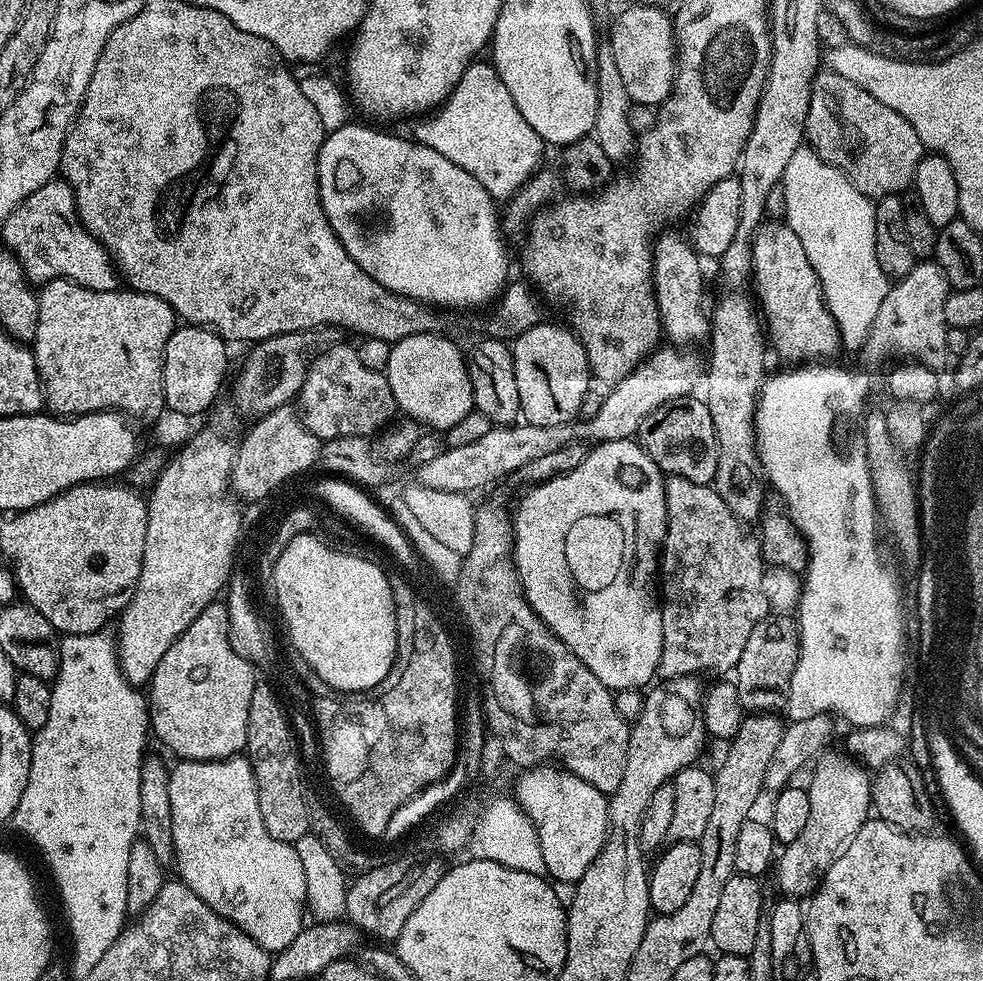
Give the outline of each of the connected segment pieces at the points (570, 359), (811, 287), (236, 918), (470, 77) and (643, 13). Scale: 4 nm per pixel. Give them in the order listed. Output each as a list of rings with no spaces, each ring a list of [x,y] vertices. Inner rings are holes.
[[[535,324],[526,334],[517,336],[510,344],[514,358],[514,378],[518,382],[518,398],[523,419],[534,426],[571,424],[580,415],[582,398],[590,391],[590,369],[586,350],[571,327],[559,328],[556,324]]]
[[[765,222],[761,224],[752,237],[752,271],[751,279],[756,279],[756,290],[760,294],[760,302],[764,306],[766,318],[766,336],[776,347],[776,352],[784,360],[792,362],[816,362],[821,358],[832,358],[842,348],[840,331],[834,318],[824,304],[824,291],[818,282],[818,274],[814,274],[814,266],[810,266],[810,258],[806,258],[806,250],[802,250],[802,242],[794,230],[790,230],[787,222]]]
[[[244,754],[230,756],[226,760],[181,759],[177,764],[180,765],[176,769],[173,767],[168,773],[168,789],[170,790],[170,810],[174,822],[175,865],[177,870],[180,870],[178,874],[182,883],[190,890],[194,890],[194,894],[198,894],[198,898],[202,898],[202,902],[206,902],[206,906],[210,906],[210,910],[214,910],[222,918],[226,918],[231,924],[238,926],[247,936],[254,938],[254,942],[258,942],[258,946],[262,946],[264,952],[277,954],[290,945],[290,942],[297,938],[299,932],[306,927],[306,920],[304,920],[304,916],[306,917],[306,874],[302,874],[302,862],[298,862],[295,847],[286,842],[278,842],[278,838],[270,838],[270,834],[266,830],[266,822],[262,822],[262,810],[258,810],[258,790],[252,764]]]
[[[474,62],[464,71],[447,100],[432,114],[437,116],[429,115],[425,124],[417,126],[414,139],[478,178],[493,201],[507,201],[541,167],[540,155],[546,145],[514,106],[514,98],[510,98],[510,90],[506,90],[506,82],[496,69],[491,63],[480,63]]]
[[[645,2],[628,12],[616,26],[616,33],[608,44],[631,103],[660,106],[671,96],[676,83],[678,49],[673,17],[650,6]]]

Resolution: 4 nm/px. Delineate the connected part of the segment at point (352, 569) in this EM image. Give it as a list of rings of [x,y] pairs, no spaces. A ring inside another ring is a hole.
[[[304,530],[293,536],[273,566],[270,584],[276,587],[276,604],[288,623],[288,636],[297,654],[305,660],[309,669],[316,672],[318,678],[324,680],[332,690],[344,694],[369,691],[389,679],[392,661],[396,659],[394,591],[388,585],[387,574],[374,561],[355,556],[352,552],[328,548],[326,541],[312,534]]]

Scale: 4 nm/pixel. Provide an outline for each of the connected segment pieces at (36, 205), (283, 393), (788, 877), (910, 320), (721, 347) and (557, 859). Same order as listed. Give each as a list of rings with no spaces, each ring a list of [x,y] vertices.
[[[53,178],[47,180],[42,186],[38,186],[38,190],[34,190],[34,194],[30,194],[30,198],[23,200],[10,214],[10,218],[6,218],[2,232],[4,232],[3,247],[9,252],[15,252],[24,268],[24,273],[28,275],[33,285],[43,286],[49,280],[73,280],[75,284],[81,284],[90,290],[117,291],[118,269],[114,263],[114,257],[89,234],[86,226],[81,222],[76,209],[76,199],[67,180]]]
[[[315,331],[287,332],[253,343],[252,353],[245,360],[240,377],[236,380],[237,406],[249,412],[252,418],[259,418],[291,405],[299,397],[306,382],[310,357],[317,351],[316,336]]]
[[[821,755],[815,761],[816,773],[812,776],[812,782],[806,786],[810,798],[810,814],[806,826],[802,834],[794,838],[794,842],[783,845],[774,868],[776,880],[785,897],[811,897],[824,880],[830,866],[834,866],[834,862],[838,862],[838,858],[846,854],[850,842],[854,842],[858,830],[870,818],[873,802],[869,773],[863,767],[860,769],[854,766],[856,764],[847,755],[841,755]]]
[[[917,262],[910,274],[899,277],[889,287],[882,306],[874,309],[870,336],[880,348],[889,348],[897,352],[900,358],[912,362],[923,362],[936,366],[939,360],[948,356],[948,332],[950,325],[946,314],[946,302],[949,294],[946,274],[934,262]]]
[[[726,296],[715,312],[710,318],[710,341],[712,340],[712,358],[708,361],[706,366],[706,384],[708,380],[708,396],[706,395],[706,403],[710,410],[710,418],[714,418],[714,434],[718,438],[718,470],[716,471],[716,478],[714,487],[718,495],[722,498],[722,502],[726,502],[726,506],[730,506],[730,510],[735,514],[739,520],[745,522],[752,522],[752,519],[761,515],[764,504],[764,488],[766,489],[765,481],[762,479],[762,469],[760,467],[760,456],[756,452],[756,401],[760,395],[760,388],[764,385],[766,379],[766,371],[764,372],[764,344],[766,348],[766,336],[762,331],[762,322],[756,318],[755,312],[752,310],[751,304],[740,296]]]
[[[536,766],[520,780],[520,786],[514,793],[524,813],[534,822],[538,842],[542,846],[542,858],[544,859],[544,871],[553,881],[575,882],[586,874],[586,870],[598,858],[598,854],[604,849],[604,840],[608,837],[608,801],[609,797],[600,792],[590,782],[582,782],[582,778],[575,776],[573,772],[565,772],[559,766]]]

